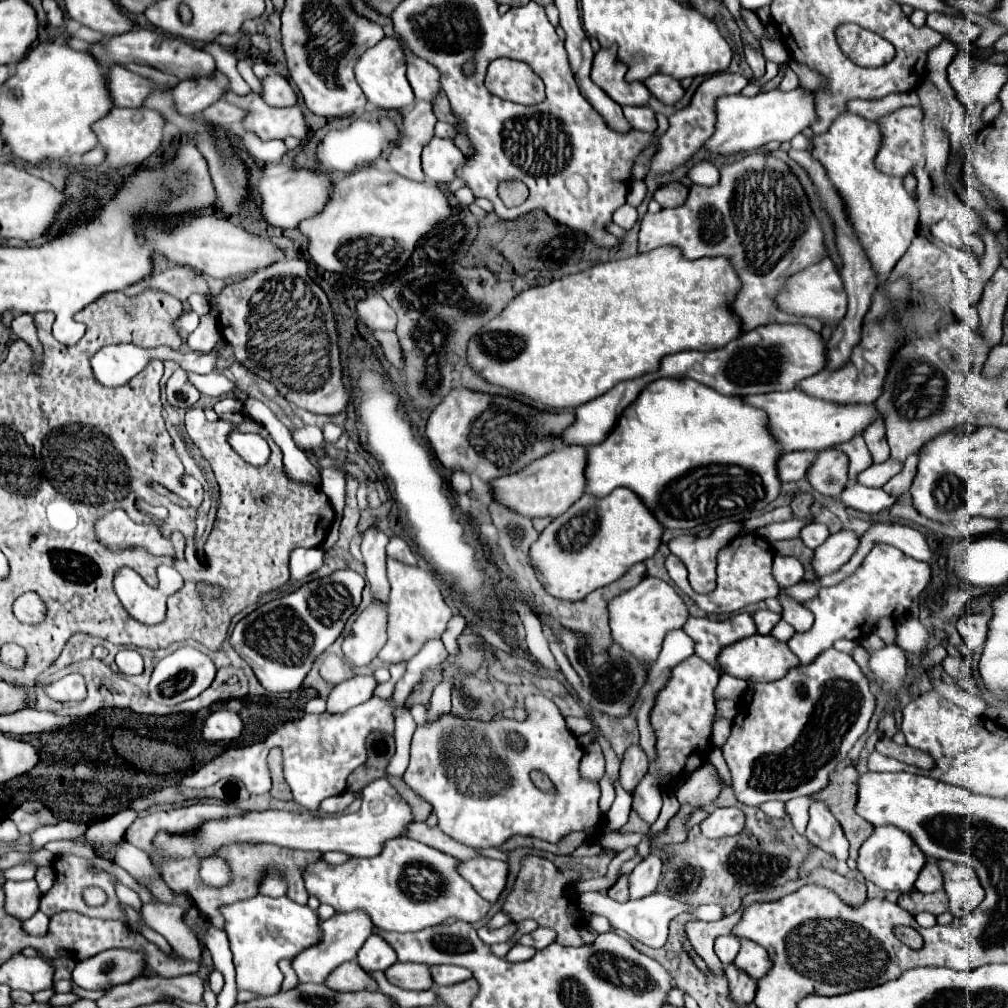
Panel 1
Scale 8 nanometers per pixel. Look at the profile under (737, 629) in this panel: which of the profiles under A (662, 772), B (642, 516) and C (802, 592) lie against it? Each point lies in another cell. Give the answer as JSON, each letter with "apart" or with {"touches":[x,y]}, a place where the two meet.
{"A":{"touches":[708,663]},"B":"apart","C":"apart"}

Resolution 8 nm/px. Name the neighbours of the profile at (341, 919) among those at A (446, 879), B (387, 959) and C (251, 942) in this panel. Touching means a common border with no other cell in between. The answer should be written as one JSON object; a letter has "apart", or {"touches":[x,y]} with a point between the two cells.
{"A":{"touches":[358,909]},"B":{"touches":[361,946]},"C":{"touches":[311,946]}}

